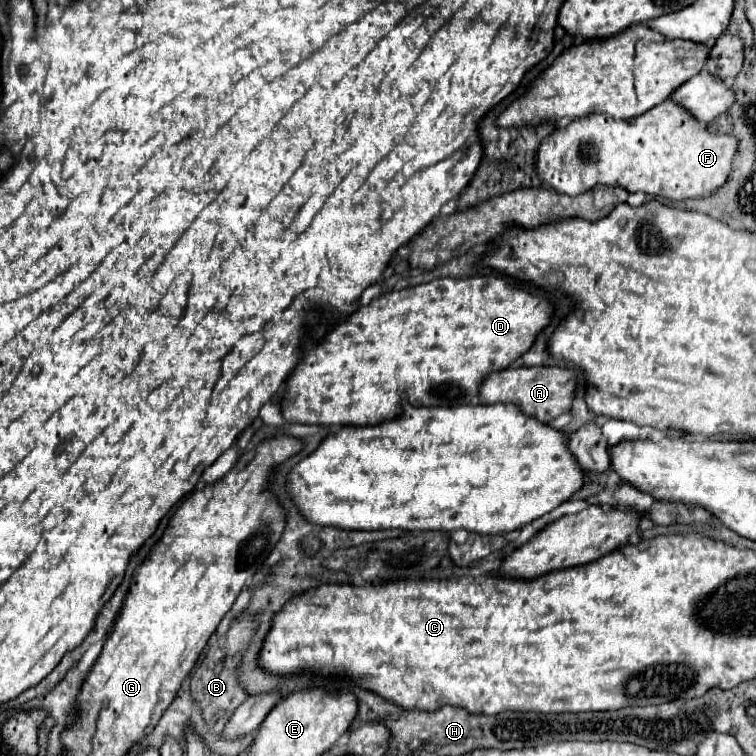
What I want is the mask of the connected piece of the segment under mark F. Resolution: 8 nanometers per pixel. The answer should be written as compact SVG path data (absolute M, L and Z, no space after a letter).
M703 70L687 80L671 100L625 122L617 122L609 114L587 114L557 128L539 146L539 178L553 190L569 196L589 192L597 184L661 196L671 202L717 192L727 182L739 146L733 134L711 132L705 124L729 110L735 102L735 92L727 82Z

